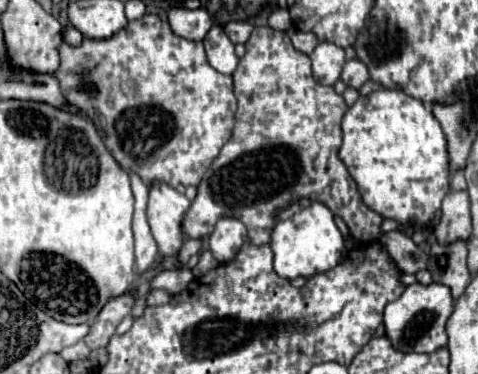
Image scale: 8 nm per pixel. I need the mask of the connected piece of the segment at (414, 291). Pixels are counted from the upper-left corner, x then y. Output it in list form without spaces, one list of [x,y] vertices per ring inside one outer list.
[[[414,283],[406,287],[400,299],[386,305],[386,311],[384,311],[386,335],[398,351],[432,353],[448,343],[446,319],[452,315],[452,309],[454,309],[454,297],[446,285]]]

